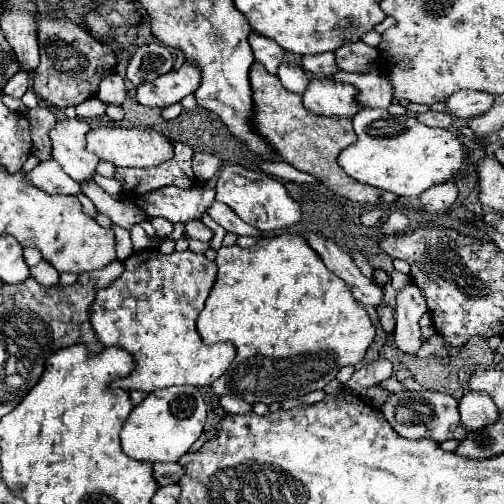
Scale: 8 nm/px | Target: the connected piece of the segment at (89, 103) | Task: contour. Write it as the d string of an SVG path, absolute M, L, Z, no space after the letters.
M86 99L84 103L76 105L76 115L104 115L106 105L98 103L98 99Z

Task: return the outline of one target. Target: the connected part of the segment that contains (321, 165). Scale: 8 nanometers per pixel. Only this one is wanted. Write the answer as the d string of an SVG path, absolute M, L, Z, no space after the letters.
M254 63L250 69L252 97L254 97L254 127L260 135L278 151L278 155L294 165L296 169L314 175L326 189L336 195L342 195L350 201L370 203L370 205L386 205L394 203L398 197L386 193L382 189L374 189L370 185L362 185L342 171L338 165L338 155L356 141L356 133L352 129L350 119L326 119L306 111L302 105L302 95L292 93L282 87L276 75L270 75L260 63Z

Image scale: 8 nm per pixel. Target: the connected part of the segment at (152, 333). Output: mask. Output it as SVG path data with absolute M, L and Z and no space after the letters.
M158 249L136 251L124 261L124 273L110 283L108 287L96 293L90 311L90 323L104 347L122 347L134 357L134 371L126 377L118 377L110 383L110 387L120 389L140 389L144 393L174 387L174 385L194 385L208 387L214 379L218 379L228 365L232 363L236 349L230 343L204 345L196 331L196 317L202 311L202 305L214 285L216 279L216 263L208 261L206 255L198 255L192 251L172 251L170 255L162 255Z

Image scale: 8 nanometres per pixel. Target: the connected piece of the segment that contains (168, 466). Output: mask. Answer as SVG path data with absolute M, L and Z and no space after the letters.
M156 463L154 465L154 479L158 481L158 485L178 483L182 475L184 475L184 469L178 463Z

